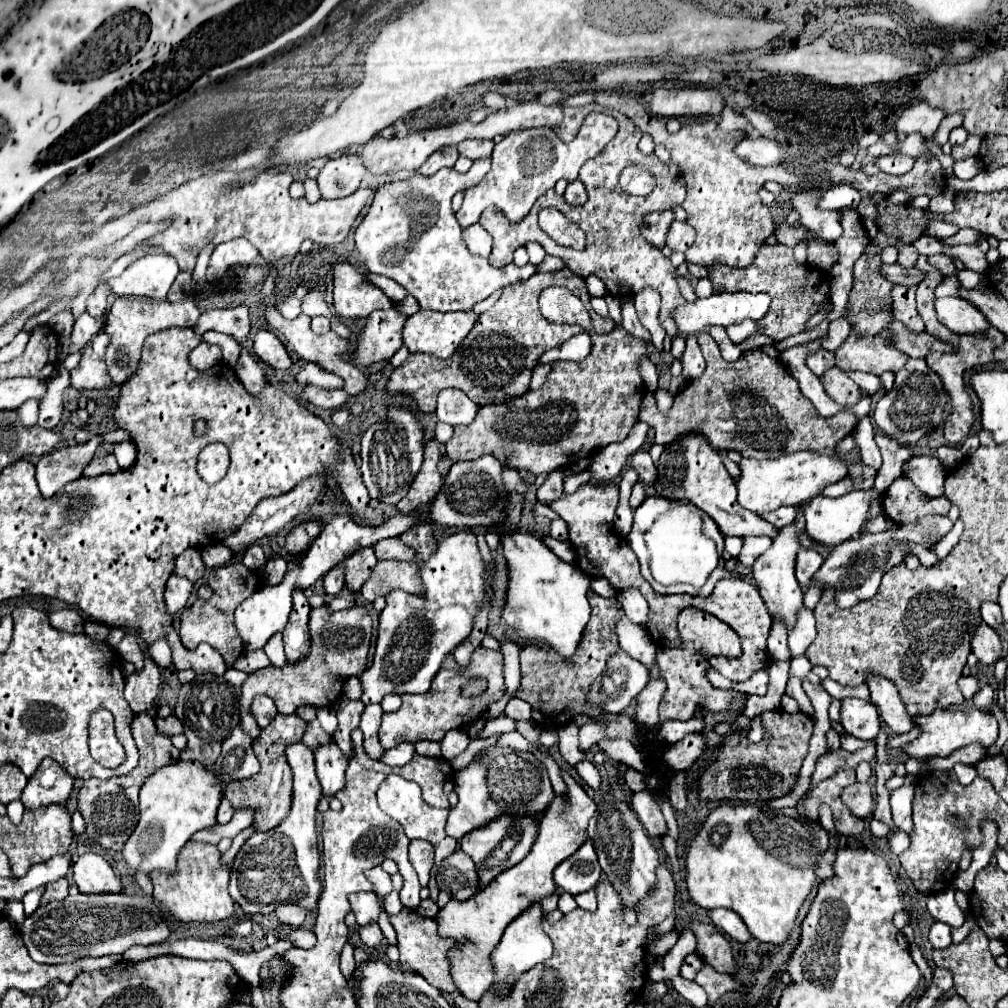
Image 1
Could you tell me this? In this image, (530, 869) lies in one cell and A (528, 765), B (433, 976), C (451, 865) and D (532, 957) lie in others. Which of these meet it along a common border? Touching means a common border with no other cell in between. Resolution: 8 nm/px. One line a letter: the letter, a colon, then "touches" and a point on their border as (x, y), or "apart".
A: touches (549, 803)
B: touches (447, 954)
C: touches (467, 898)
D: touches (501, 938)

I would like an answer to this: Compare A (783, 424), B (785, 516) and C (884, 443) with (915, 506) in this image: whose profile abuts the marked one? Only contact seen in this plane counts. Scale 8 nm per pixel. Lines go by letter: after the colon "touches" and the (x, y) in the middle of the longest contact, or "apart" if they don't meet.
A: apart
B: apart
C: touches (891, 483)

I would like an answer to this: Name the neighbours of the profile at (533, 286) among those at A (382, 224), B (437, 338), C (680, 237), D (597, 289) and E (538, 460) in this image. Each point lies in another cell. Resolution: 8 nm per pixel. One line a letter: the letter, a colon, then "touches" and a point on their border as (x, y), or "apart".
A: touches (519, 281)
B: touches (455, 352)
C: apart
D: touches (587, 288)
E: touches (573, 295)

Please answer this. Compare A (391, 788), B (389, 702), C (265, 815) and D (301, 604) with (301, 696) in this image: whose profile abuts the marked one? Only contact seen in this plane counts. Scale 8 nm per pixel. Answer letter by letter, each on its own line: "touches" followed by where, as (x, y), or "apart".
A: apart
B: apart
C: touches (286, 713)
D: touches (308, 640)

